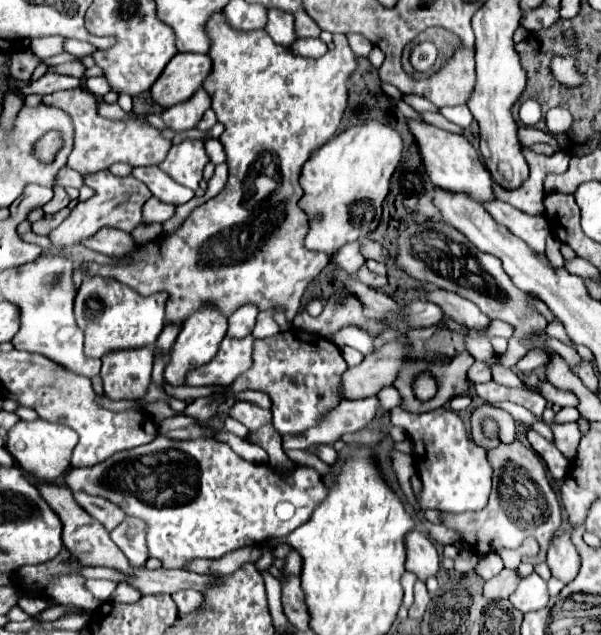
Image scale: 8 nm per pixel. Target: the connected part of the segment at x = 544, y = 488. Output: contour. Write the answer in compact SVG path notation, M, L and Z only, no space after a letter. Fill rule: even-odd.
M514 442L508 446L498 446L488 452L490 464L494 464L494 486L488 504L480 512L468 514L448 514L440 512L440 524L456 530L474 552L490 554L502 548L518 548L526 538L536 538L540 544L540 552L534 558L524 556L522 562L540 564L546 560L546 550L554 534L562 526L562 510L552 490L542 458L522 442Z

